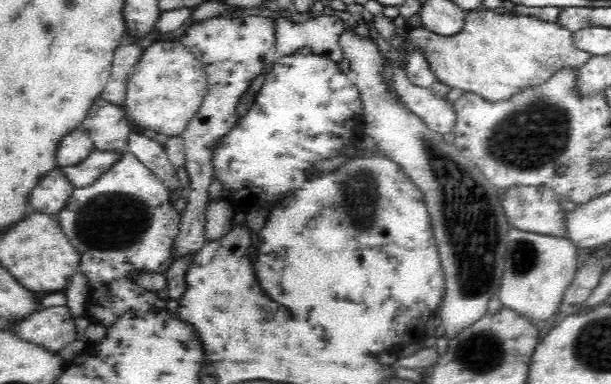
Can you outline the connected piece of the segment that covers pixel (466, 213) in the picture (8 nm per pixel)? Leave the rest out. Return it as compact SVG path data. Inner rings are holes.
M344 29L338 41L344 57L349 59L350 74L362 98L362 131L369 137L369 143L377 145L382 155L394 160L422 190L428 211L432 213L430 219L436 241L440 243L438 253L446 275L446 297L438 307L438 317L445 327L445 336L448 339L453 338L462 328L473 324L486 313L488 301L492 297L497 297L502 283L510 223L507 222L503 207L500 205L501 200L498 201L498 191L470 159L462 156L454 145L444 142L443 134L432 131L422 119L406 108L393 88L390 93L390 88L384 84L384 78L380 74L387 60L380 54L378 46L369 36L362 38L354 30ZM446 203L450 205L450 215L442 213L446 211ZM466 263L472 265L476 271L466 271Z

